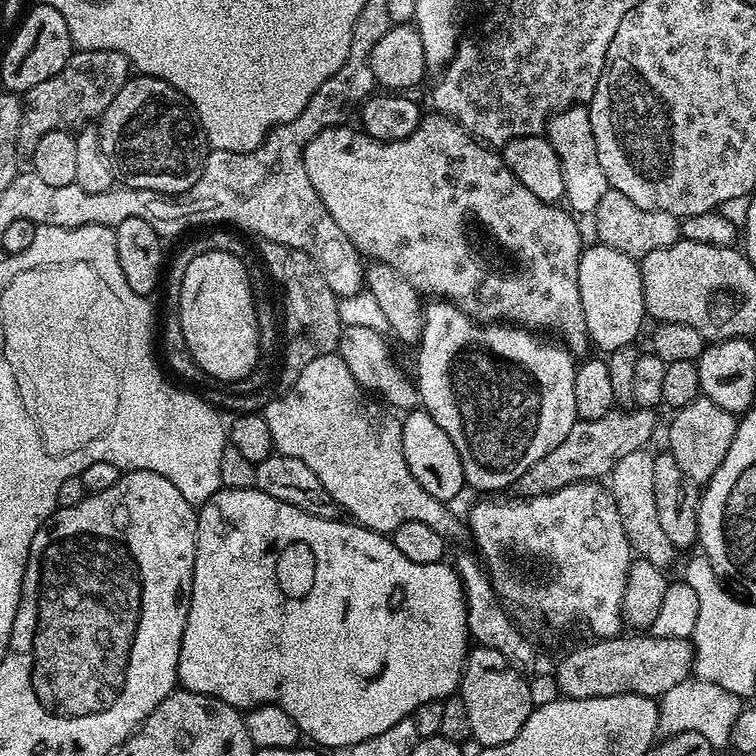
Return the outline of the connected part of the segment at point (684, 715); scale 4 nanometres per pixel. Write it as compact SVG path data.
M689 678L678 682L678 686L672 687L671 690L666 690L666 694L659 697L658 703L661 737L677 736L683 732L697 732L717 750L723 750L724 747L727 749L731 745L734 722L740 713L742 700L741 697L730 694L730 690L722 690L722 686L714 686L714 682Z

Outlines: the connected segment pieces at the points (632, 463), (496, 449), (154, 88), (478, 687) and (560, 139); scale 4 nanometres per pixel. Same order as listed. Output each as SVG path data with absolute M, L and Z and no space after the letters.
M641 450L634 454L625 454L614 466L607 477L607 487L618 506L618 514L622 514L622 522L628 539L627 547L639 559L654 562L654 566L668 570L678 556L678 549L666 538L662 530L662 522L658 522L658 502L654 502L654 455L651 451Z
M443 298L437 299L425 307L422 338L415 349L417 352L414 379L420 394L420 404L423 411L428 412L430 418L434 418L434 422L438 422L438 426L442 426L442 430L446 430L450 442L454 442L454 450L458 450L458 458L462 458L465 485L469 489L477 488L480 494L496 494L499 493L496 492L499 488L511 489L520 476L526 474L526 470L530 470L530 466L534 466L534 462L538 462L547 452L554 450L554 446L558 446L558 442L562 442L562 438L566 438L566 434L570 434L570 430L577 422L578 417L574 410L574 374L577 361L572 353L559 343L556 343L557 345L547 344L546 341L539 340L536 336L539 335L535 331L519 326L509 326L504 322L471 320L462 310L458 310Z
M136 74L129 78L122 90L114 94L110 106L106 106L106 110L98 117L98 131L102 154L106 154L106 158L112 163L113 173L125 188L154 190L165 196L174 196L178 192L190 190L190 186L198 182L204 169L206 141L200 119L181 92L153 76Z
M479 646L469 651L464 662L458 695L462 702L466 702L472 739L477 740L481 748L493 748L510 742L510 738L522 730L534 707L530 698L530 683L522 673L510 666L510 662L506 662L498 650Z
M587 107L561 108L548 121L546 135L558 158L562 162L564 179L564 200L573 213L595 213L602 194L609 190L606 174L602 174L602 162L598 162L598 150L594 146L594 130L590 130L590 114Z

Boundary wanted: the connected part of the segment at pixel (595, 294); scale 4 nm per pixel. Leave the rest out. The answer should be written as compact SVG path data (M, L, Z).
M599 242L589 243L578 262L578 294L582 294L582 314L586 314L588 339L601 348L601 353L637 343L636 335L646 321L646 313L640 265L633 257Z

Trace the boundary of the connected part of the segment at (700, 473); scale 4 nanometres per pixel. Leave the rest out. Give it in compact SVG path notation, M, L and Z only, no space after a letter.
M698 395L689 405L675 409L672 425L668 428L667 451L686 474L686 478L697 486L707 484L708 480L722 466L722 458L726 458L726 450L730 450L730 442L734 442L734 434L738 423L737 417L731 412L722 410L710 402L710 398Z

